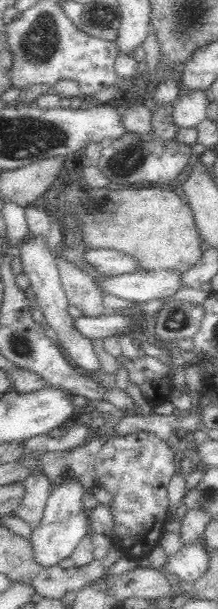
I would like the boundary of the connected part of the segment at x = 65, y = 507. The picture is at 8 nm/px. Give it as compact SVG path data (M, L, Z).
M65 474L58 479L55 485L52 485L51 492L45 498L40 518L31 527L31 535L29 535L32 558L39 567L46 569L59 565L59 561L67 559L72 554L79 539L83 535L89 534L89 527L86 523L87 512L83 510L81 503L85 490L83 482L72 474Z

